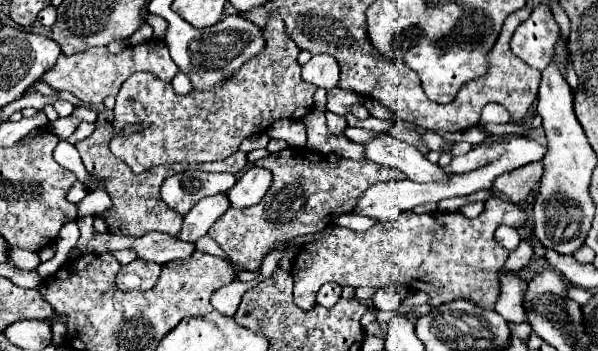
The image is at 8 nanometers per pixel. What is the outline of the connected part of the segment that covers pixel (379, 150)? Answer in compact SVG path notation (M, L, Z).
M378 135L376 139L368 141L366 155L370 161L386 165L386 167L396 167L406 173L410 181L416 183L426 183L434 179L448 179L444 171L440 171L438 165L432 165L424 153L420 153L416 147L392 137L392 135Z

